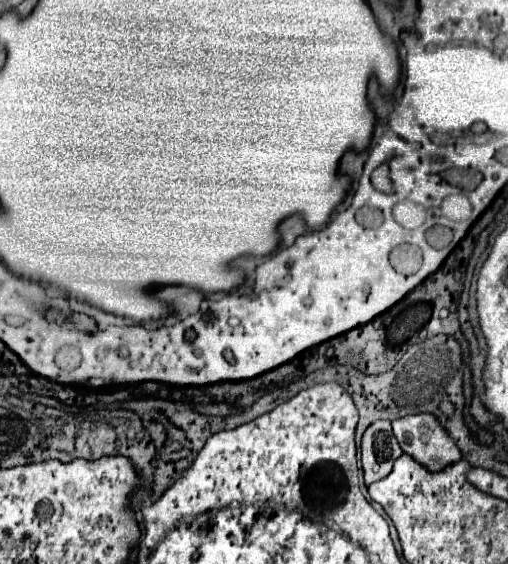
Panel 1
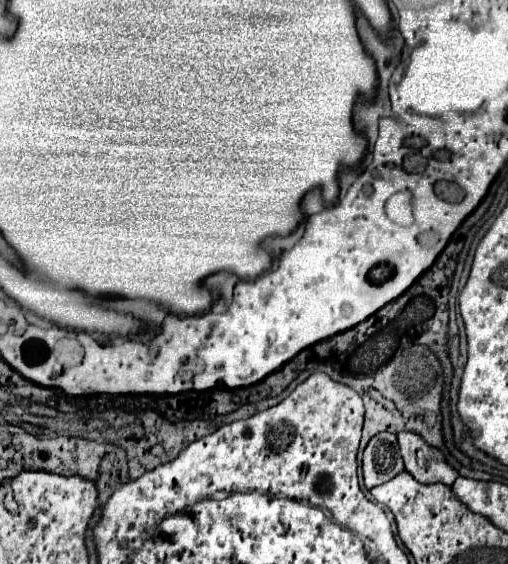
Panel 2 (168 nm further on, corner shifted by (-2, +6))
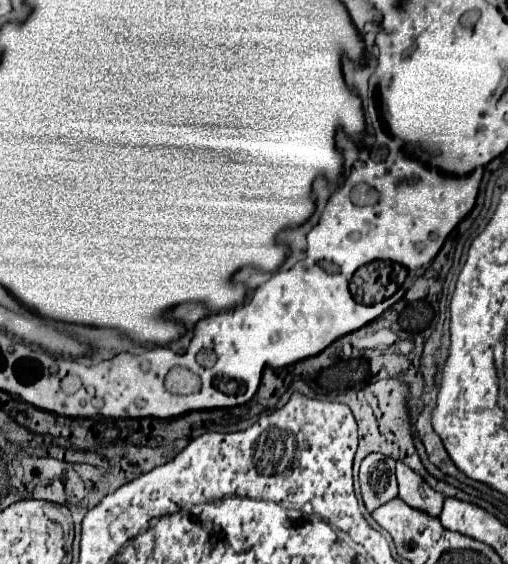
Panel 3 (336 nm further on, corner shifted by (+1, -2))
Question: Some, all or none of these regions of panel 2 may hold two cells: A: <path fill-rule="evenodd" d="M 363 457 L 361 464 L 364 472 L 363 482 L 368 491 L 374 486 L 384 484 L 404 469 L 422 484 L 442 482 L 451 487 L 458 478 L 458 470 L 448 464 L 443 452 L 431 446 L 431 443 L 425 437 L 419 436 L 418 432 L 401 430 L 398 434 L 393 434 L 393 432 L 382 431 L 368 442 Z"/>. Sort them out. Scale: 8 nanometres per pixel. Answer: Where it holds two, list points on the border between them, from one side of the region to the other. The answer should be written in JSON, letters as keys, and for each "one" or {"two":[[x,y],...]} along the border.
{"A":{"two":[[397,434],[396,441],[404,468]]}}

